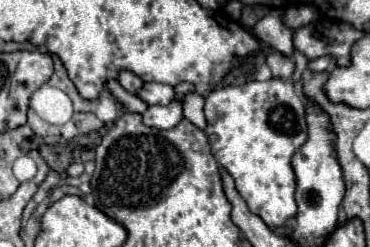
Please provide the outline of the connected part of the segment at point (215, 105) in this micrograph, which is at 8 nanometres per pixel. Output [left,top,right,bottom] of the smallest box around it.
[205,78,307,228]

